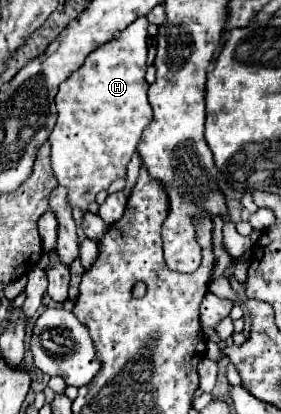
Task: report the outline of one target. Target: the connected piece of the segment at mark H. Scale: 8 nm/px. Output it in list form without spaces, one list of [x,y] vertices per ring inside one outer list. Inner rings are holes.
[[[138,17],[130,23],[116,39],[100,45],[92,51],[84,65],[76,69],[62,85],[56,95],[58,121],[50,133],[52,145],[52,169],[58,179],[58,185],[68,189],[70,207],[82,209],[88,213],[90,203],[94,203],[96,195],[110,187],[116,179],[126,179],[126,167],[136,153],[142,131],[152,123],[152,107],[148,103],[148,83],[144,79],[146,73],[146,39],[148,39],[148,19]]]

